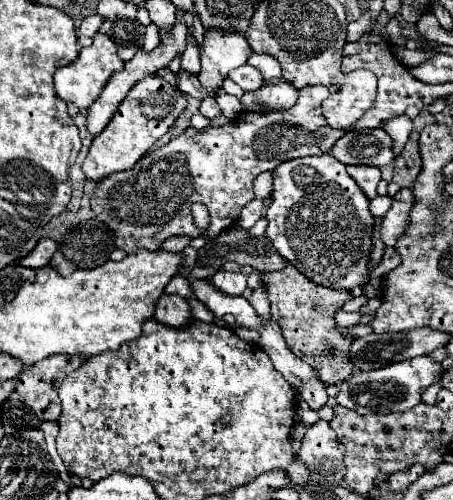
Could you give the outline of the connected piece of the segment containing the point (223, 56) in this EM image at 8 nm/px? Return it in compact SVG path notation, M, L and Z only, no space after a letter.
M214 29L206 31L204 47L200 49L202 69L198 73L202 87L216 95L222 89L224 79L230 69L242 65L252 55L252 49L244 35L240 33L216 33Z

